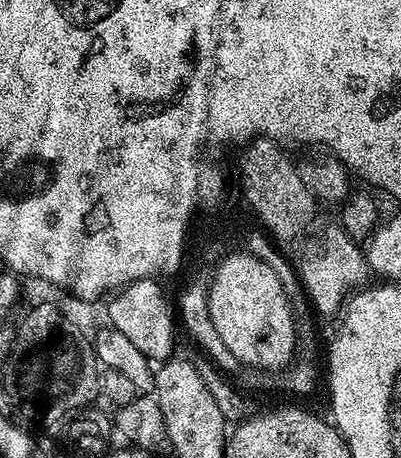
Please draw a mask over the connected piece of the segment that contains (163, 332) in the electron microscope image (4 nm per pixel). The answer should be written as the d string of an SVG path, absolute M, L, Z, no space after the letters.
M155 278L139 279L126 287L121 287L107 300L106 308L109 313L111 326L124 334L149 361L167 361L173 358L176 347L177 320L174 318L174 307L168 304L164 291L159 287Z

